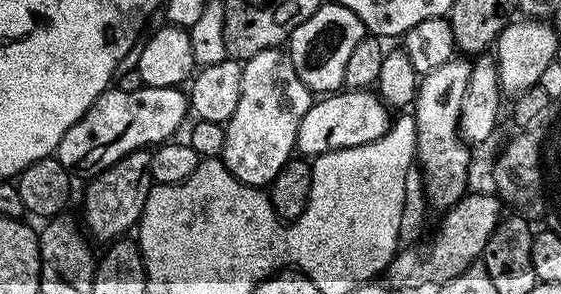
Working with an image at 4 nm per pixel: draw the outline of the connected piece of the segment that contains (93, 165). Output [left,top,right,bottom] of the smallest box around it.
[56,86,188,175]

